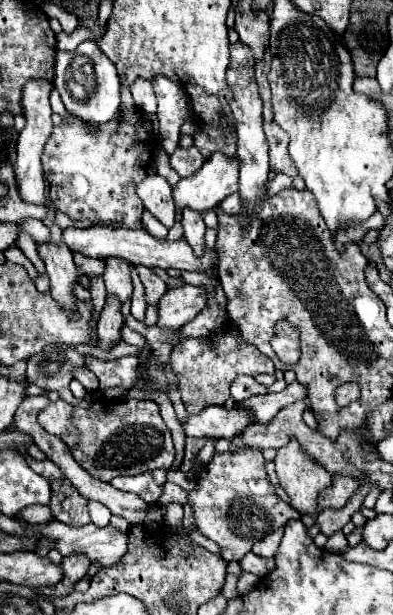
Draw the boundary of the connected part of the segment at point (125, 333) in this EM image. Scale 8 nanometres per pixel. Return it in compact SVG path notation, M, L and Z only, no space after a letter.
M126 324L122 326L122 340L124 342L128 342L128 344L134 344L134 346L144 346L144 336L140 334L140 332L136 332L136 330L132 330L132 328L128 328Z

